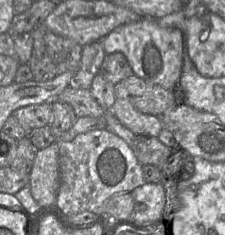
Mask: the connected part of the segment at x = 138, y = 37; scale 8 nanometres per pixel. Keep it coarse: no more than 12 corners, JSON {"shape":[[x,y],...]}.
{"shape":[[141,18],[101,43],[135,76],[177,89],[184,34]]}

